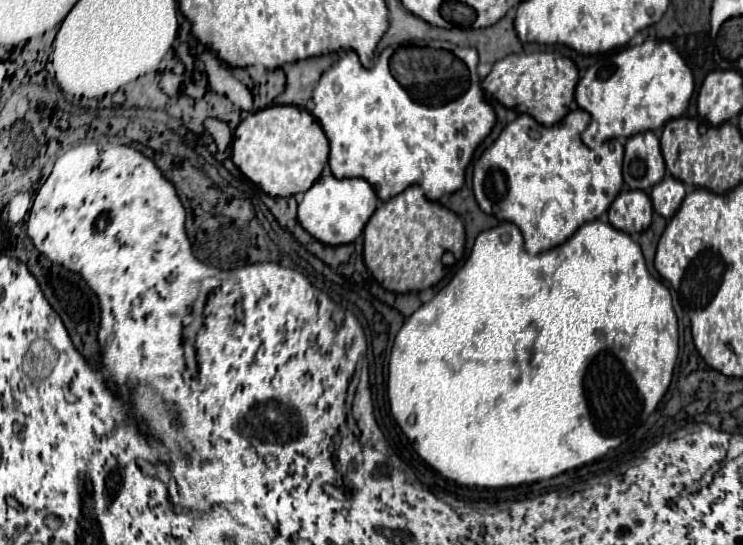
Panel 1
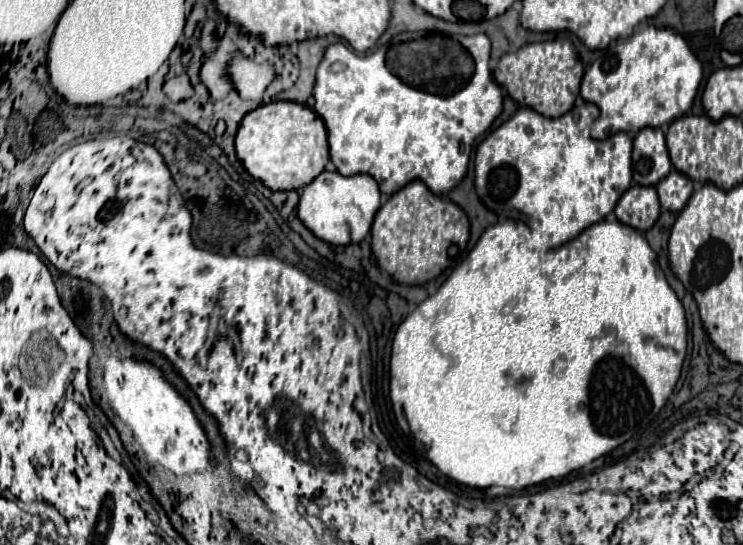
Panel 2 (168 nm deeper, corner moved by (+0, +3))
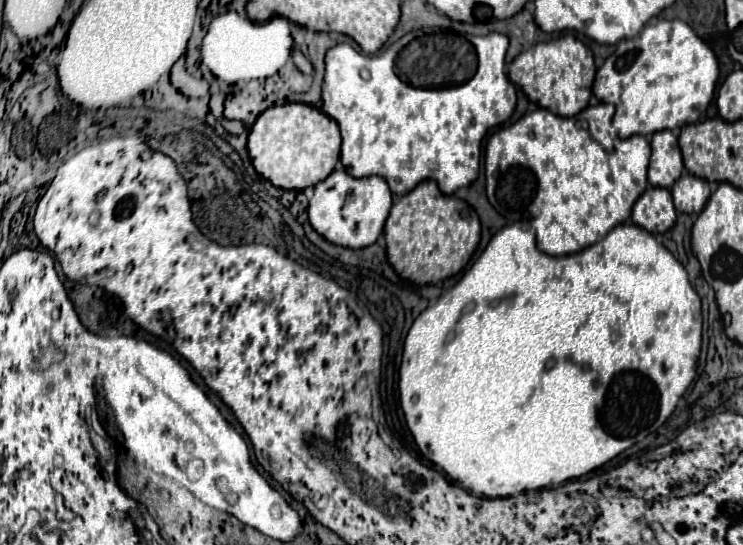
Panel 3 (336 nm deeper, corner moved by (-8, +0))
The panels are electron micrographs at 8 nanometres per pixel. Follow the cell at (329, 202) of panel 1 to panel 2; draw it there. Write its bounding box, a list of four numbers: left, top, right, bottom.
[298,171,380,245]

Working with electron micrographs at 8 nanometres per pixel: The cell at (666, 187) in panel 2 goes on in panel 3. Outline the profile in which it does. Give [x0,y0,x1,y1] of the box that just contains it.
[672,174,710,214]

